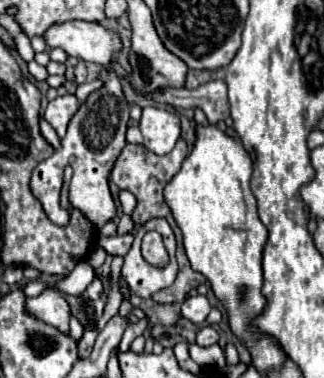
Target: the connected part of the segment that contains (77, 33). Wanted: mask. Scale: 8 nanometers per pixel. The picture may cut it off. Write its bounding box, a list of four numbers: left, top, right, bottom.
[44,22,122,66]

